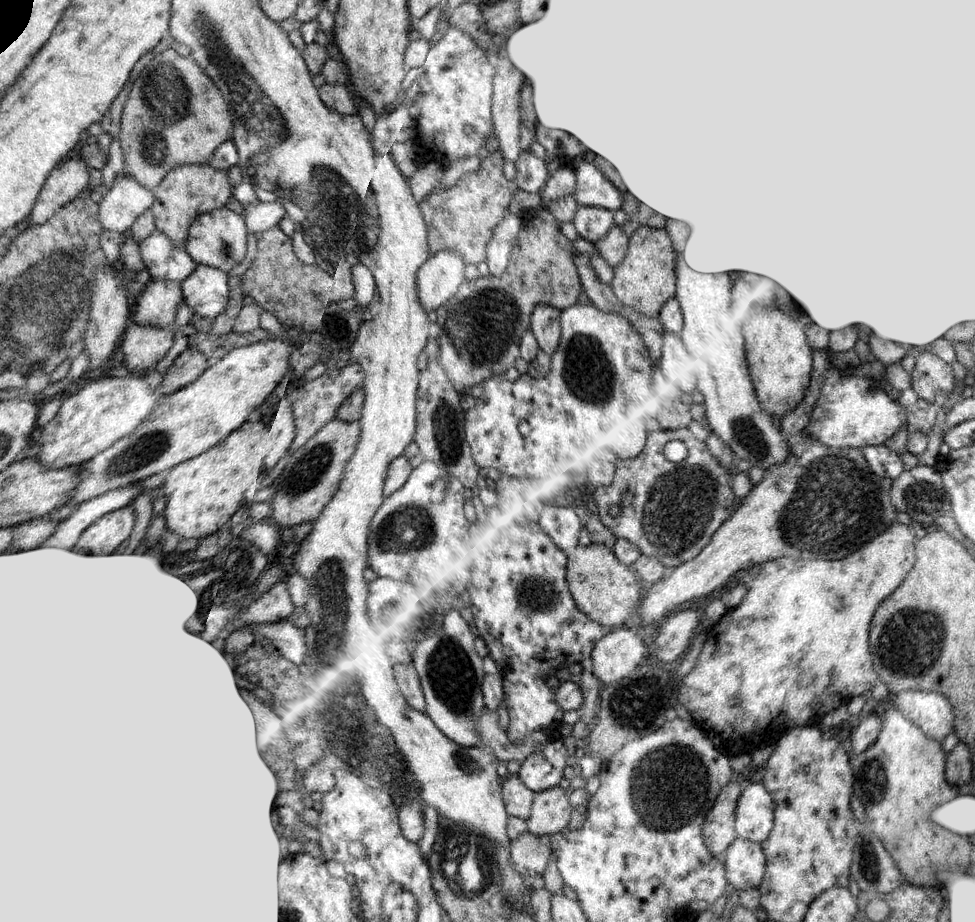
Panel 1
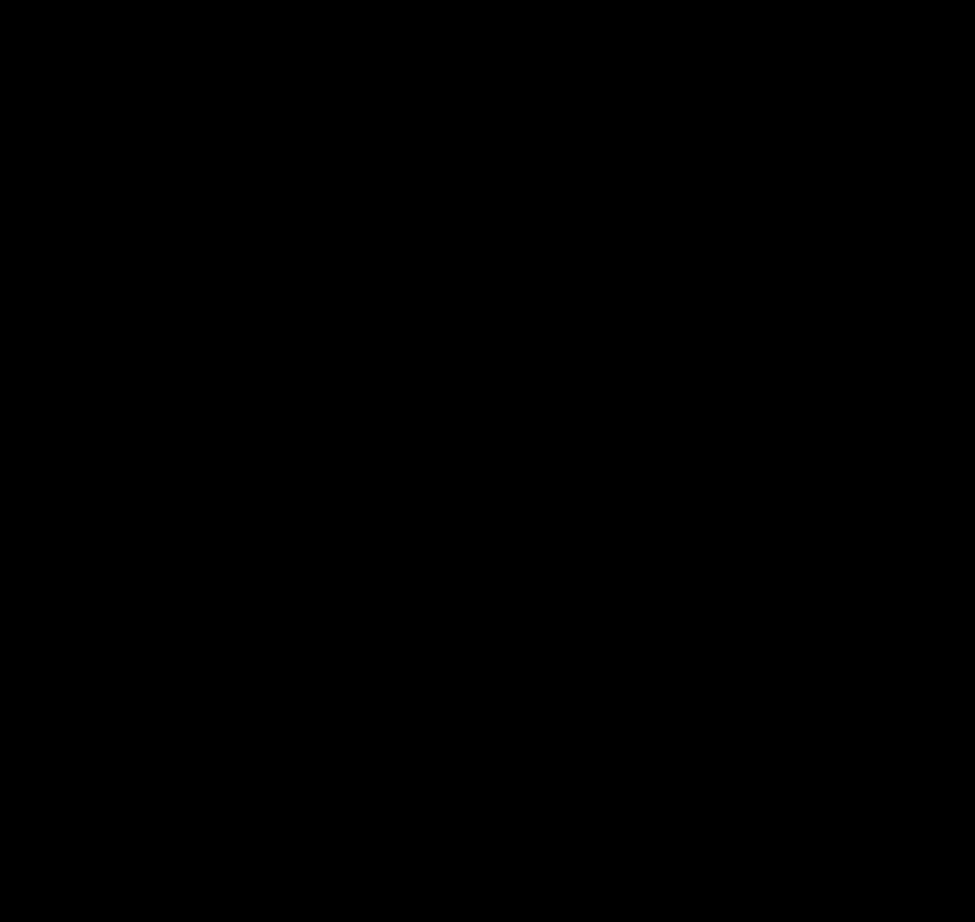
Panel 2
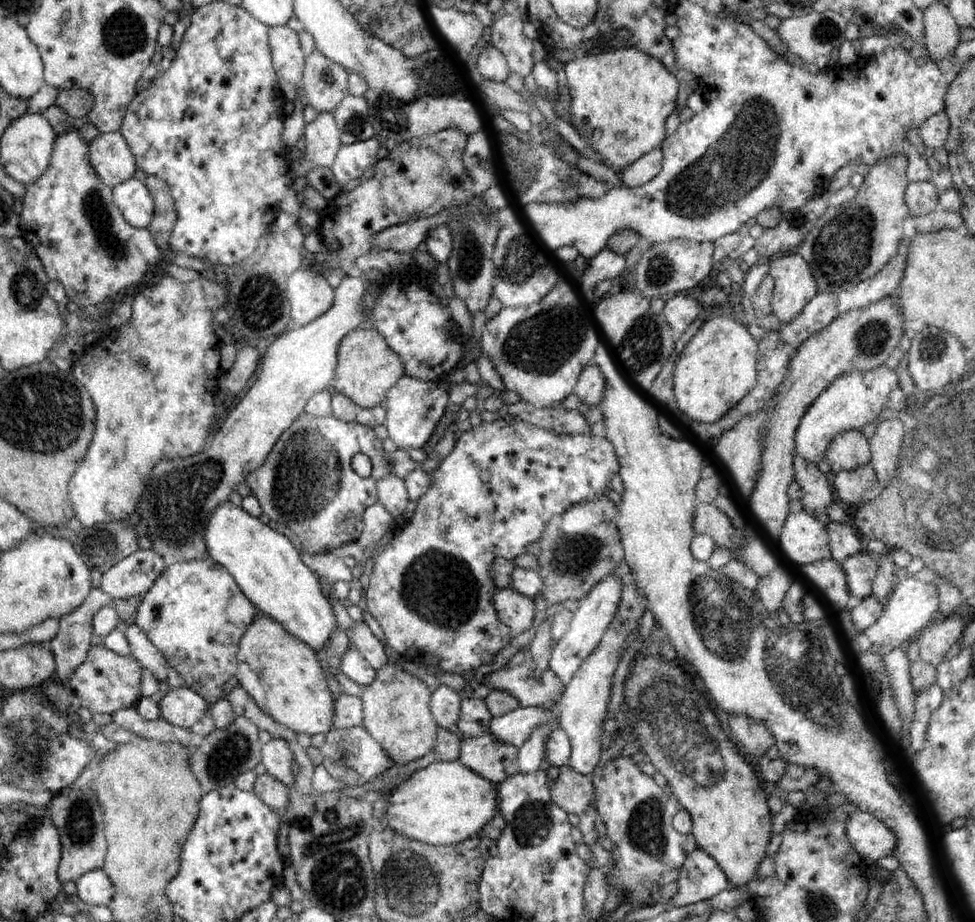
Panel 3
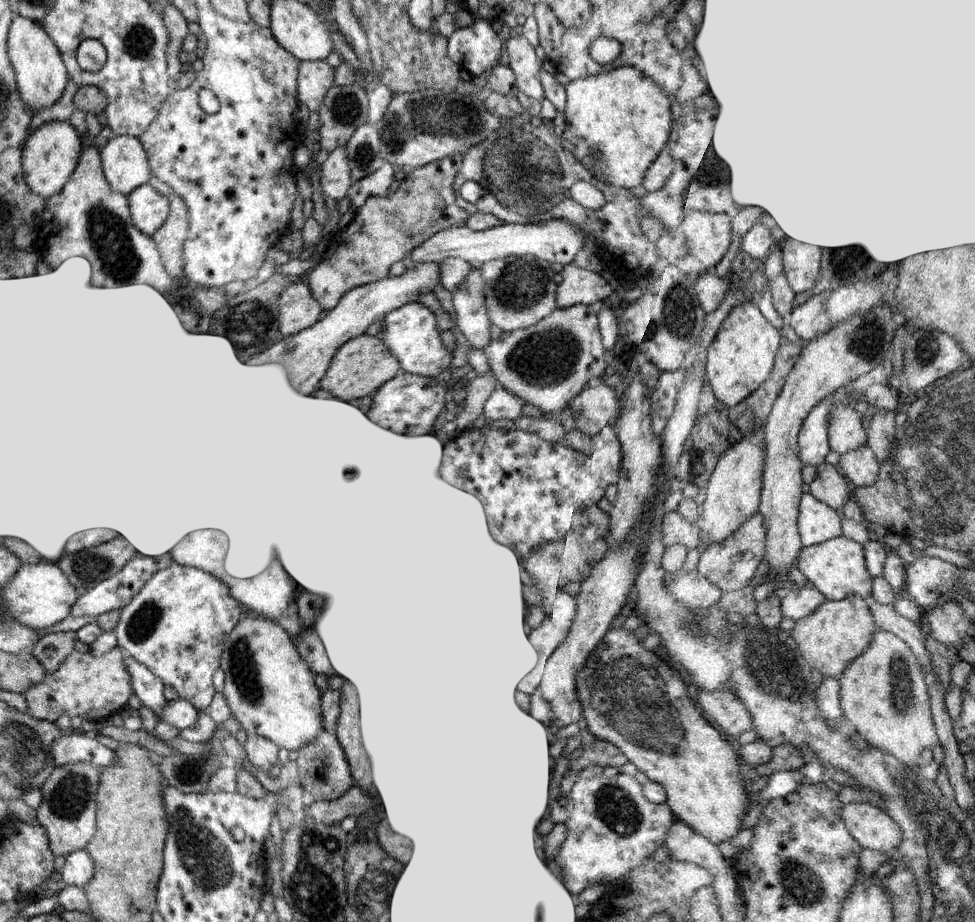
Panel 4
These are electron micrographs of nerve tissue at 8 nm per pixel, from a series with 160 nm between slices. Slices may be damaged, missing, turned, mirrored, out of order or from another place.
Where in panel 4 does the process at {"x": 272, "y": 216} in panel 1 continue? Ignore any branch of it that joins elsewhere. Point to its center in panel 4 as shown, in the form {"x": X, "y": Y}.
{"x": 799, "y": 604}

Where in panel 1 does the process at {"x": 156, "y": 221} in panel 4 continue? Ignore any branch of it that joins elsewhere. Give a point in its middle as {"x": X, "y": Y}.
{"x": 753, "y": 813}

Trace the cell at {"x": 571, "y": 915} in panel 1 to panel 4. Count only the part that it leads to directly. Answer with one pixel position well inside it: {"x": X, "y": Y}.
{"x": 316, "y": 78}

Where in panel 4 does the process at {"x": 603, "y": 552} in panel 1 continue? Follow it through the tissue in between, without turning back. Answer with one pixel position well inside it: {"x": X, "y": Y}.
{"x": 361, "y": 369}

